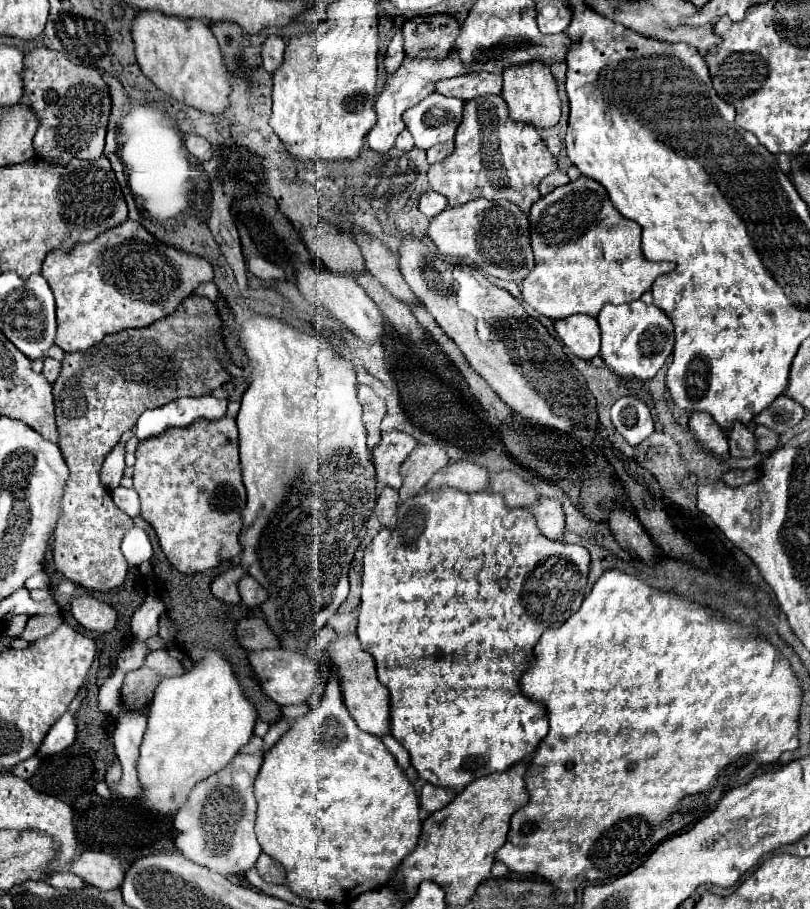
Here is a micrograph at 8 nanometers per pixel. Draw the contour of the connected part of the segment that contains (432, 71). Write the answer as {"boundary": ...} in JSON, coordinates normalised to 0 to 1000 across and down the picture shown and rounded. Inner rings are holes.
{"boundary":[[[553,58],[551,65],[506,65],[501,63],[496,67],[496,72],[479,83],[472,102],[464,109],[464,138],[459,140],[459,144],[452,149],[452,157],[457,164],[477,168],[479,164],[486,162],[486,153],[489,149],[499,142],[499,133],[496,133],[496,124],[511,116],[516,116],[521,109],[526,109],[528,105],[533,105],[538,100],[538,91],[546,87],[556,87],[556,85],[565,85],[573,83],[578,76],[575,72],[568,67],[568,63],[563,58]]]}

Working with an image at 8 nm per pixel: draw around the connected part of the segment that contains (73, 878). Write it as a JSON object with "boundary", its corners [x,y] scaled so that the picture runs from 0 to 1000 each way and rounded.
{"boundary":[[[67,960],[59,971],[69,978],[101,978],[104,969],[91,960]]]}

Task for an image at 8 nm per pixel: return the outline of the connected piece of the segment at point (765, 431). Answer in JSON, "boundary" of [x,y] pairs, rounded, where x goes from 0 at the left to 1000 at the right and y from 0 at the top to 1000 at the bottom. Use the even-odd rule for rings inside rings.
{"boundary":[[[936,468],[936,470],[931,472],[931,479],[933,479],[933,496],[936,496],[936,498],[948,501],[951,496],[958,494],[958,490],[960,490],[960,479],[958,479],[956,474],[951,474],[948,470]]]}

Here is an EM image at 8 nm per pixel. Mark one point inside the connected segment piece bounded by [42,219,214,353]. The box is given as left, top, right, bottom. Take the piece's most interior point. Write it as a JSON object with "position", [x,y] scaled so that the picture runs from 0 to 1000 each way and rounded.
{"position":[154,306]}

